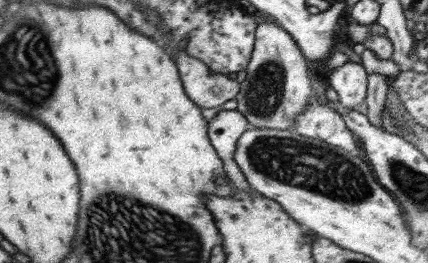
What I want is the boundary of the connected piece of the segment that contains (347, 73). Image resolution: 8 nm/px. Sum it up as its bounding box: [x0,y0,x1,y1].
[327,60,366,111]

